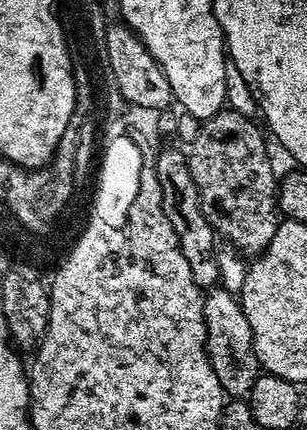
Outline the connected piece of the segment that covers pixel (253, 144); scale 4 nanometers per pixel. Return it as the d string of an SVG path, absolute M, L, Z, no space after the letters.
M224 108L216 116L202 122L196 140L188 150L190 175L192 180L196 180L204 216L214 225L215 235L222 237L223 234L229 245L246 256L257 256L268 248L272 236L276 236L280 221L278 208L280 182L277 177L274 179L274 166L270 163L270 150L266 147L267 135L263 127L261 125L258 127L256 123L254 118Z

